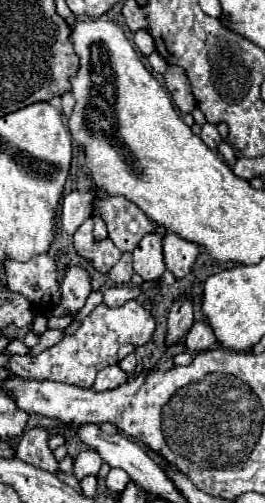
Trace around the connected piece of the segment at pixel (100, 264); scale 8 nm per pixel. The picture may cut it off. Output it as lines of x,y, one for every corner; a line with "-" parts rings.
85,220
79,230
73,236
73,244
79,256
83,256
97,272
107,274
111,270
113,264
117,264
117,260
121,258
121,252
117,250
117,246
105,238
105,240
97,240
93,236
93,220

